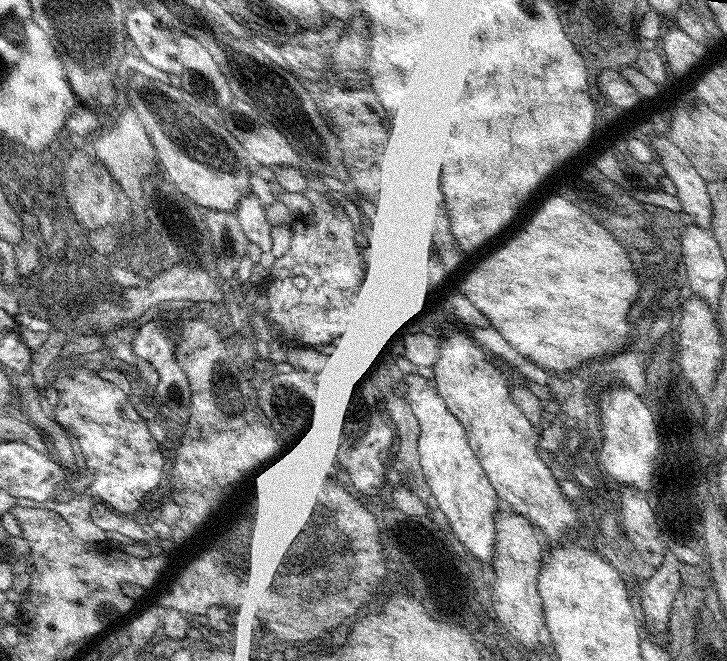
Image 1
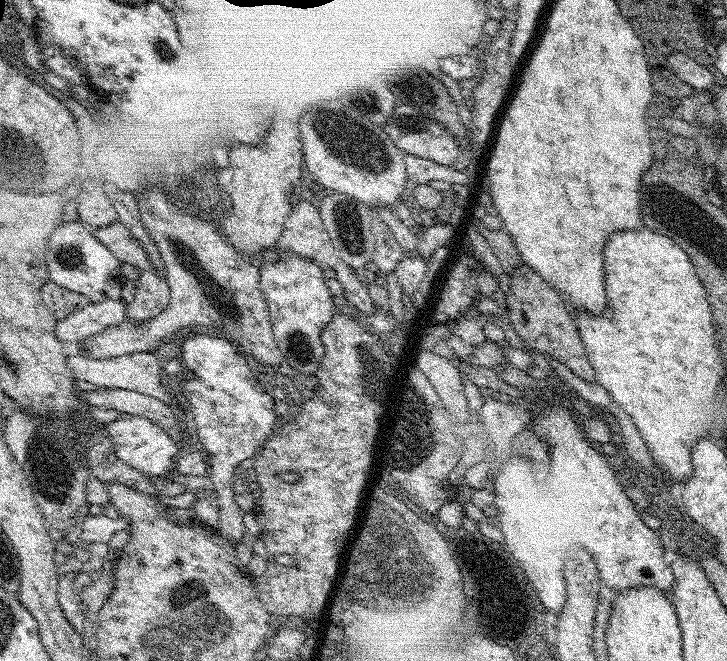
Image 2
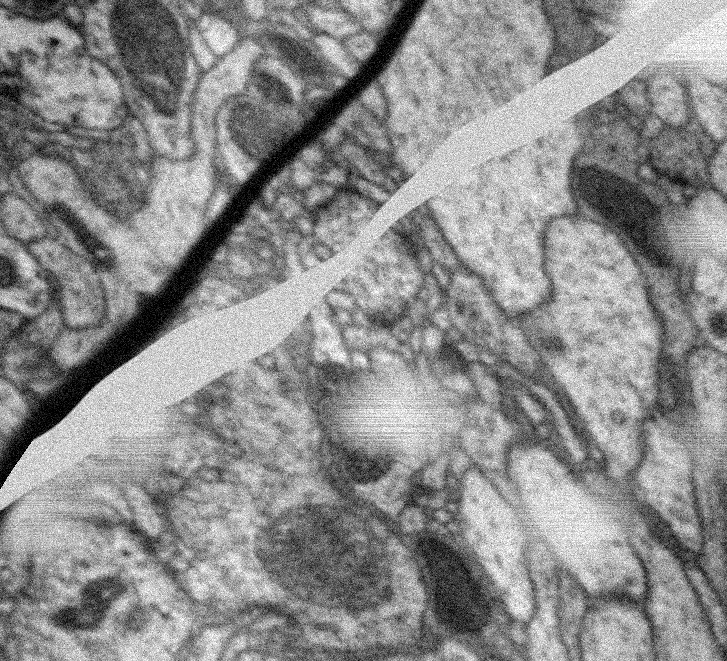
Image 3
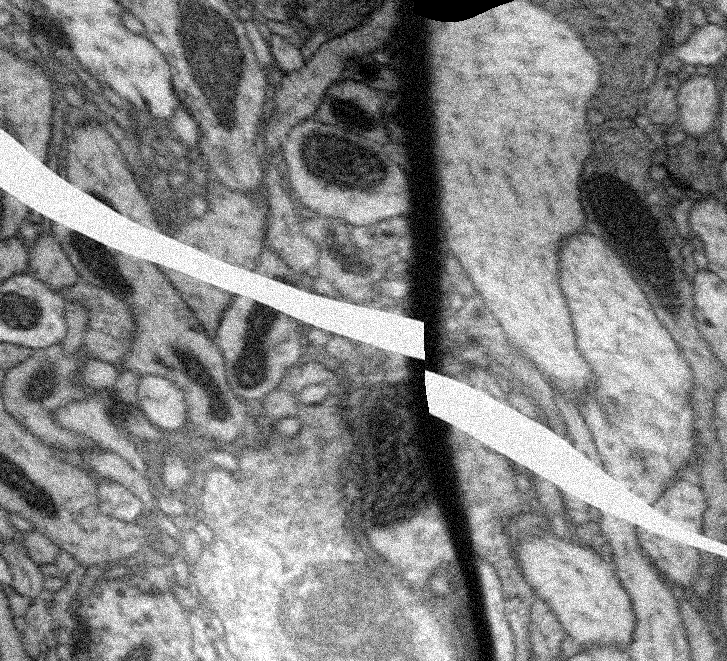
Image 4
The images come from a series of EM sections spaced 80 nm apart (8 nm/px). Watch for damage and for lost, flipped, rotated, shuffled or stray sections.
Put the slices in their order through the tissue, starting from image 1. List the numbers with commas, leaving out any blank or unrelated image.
1, 2, 3, 4

